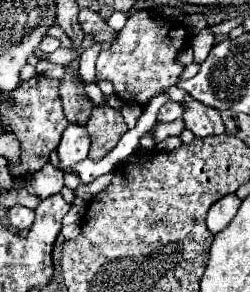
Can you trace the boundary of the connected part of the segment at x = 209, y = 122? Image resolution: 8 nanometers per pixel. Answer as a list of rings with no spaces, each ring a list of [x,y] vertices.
[[[193,97],[183,101],[183,109],[185,109],[185,113],[183,113],[185,127],[189,131],[193,131],[197,137],[211,137],[211,135],[225,133],[225,125],[223,125],[217,109],[201,105]]]

